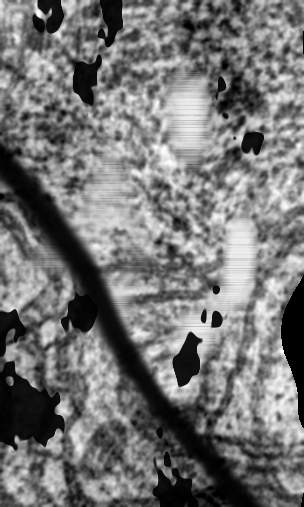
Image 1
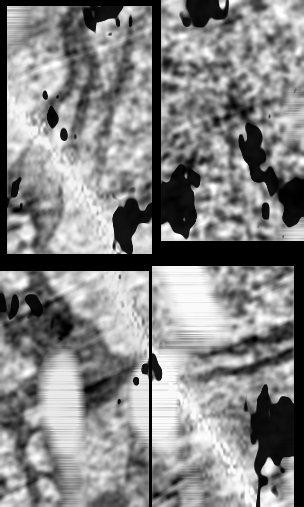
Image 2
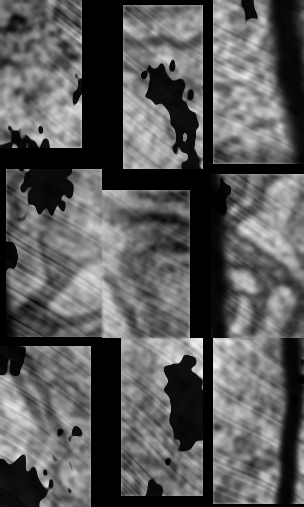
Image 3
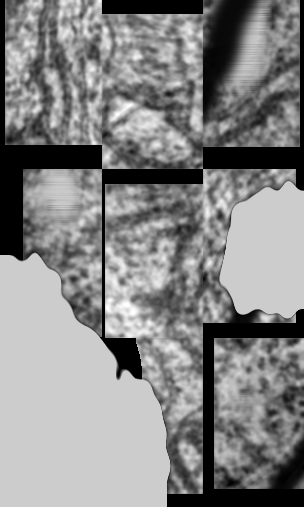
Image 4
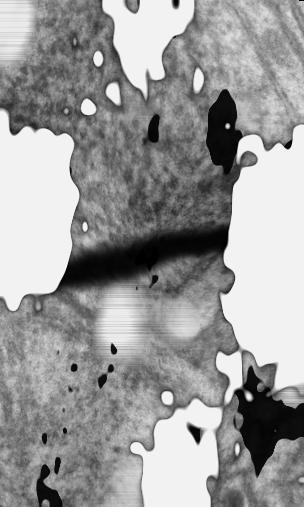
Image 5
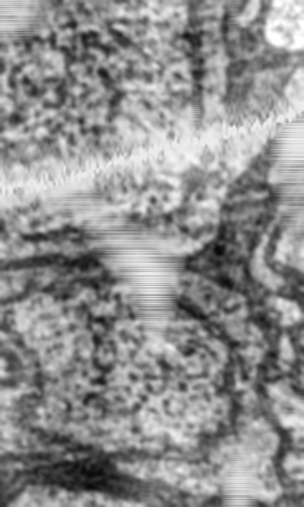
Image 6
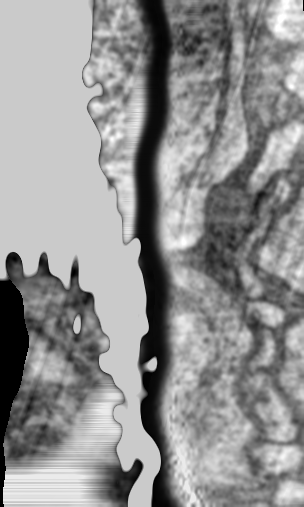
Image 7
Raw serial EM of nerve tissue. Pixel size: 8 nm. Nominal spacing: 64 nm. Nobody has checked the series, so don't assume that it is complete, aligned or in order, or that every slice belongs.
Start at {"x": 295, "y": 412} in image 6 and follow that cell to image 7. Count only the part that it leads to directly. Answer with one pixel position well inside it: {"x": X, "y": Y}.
{"x": 259, "y": 390}

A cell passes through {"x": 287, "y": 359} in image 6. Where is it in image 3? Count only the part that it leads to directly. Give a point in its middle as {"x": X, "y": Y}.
{"x": 246, "y": 313}

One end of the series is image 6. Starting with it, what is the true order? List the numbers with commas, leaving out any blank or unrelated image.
6, 7, 5, 3, 4, 1, 2

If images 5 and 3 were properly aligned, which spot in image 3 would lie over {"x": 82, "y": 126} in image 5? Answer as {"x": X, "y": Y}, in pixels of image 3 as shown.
{"x": 180, "y": 474}

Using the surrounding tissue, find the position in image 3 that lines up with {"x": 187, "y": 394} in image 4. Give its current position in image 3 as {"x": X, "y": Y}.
{"x": 272, "y": 236}

